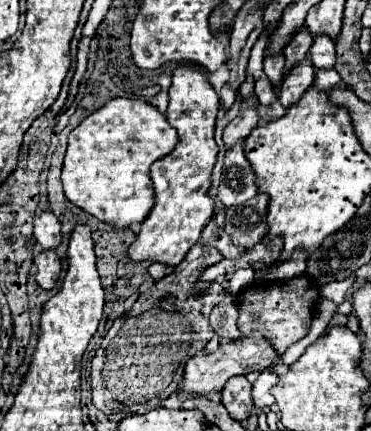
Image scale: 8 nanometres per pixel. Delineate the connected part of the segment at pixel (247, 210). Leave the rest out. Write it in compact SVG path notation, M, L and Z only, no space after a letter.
M257 193L257 197L245 201L245 205L227 209L225 231L231 235L233 243L245 249L261 243L261 239L269 233L267 205L269 197L265 193Z

